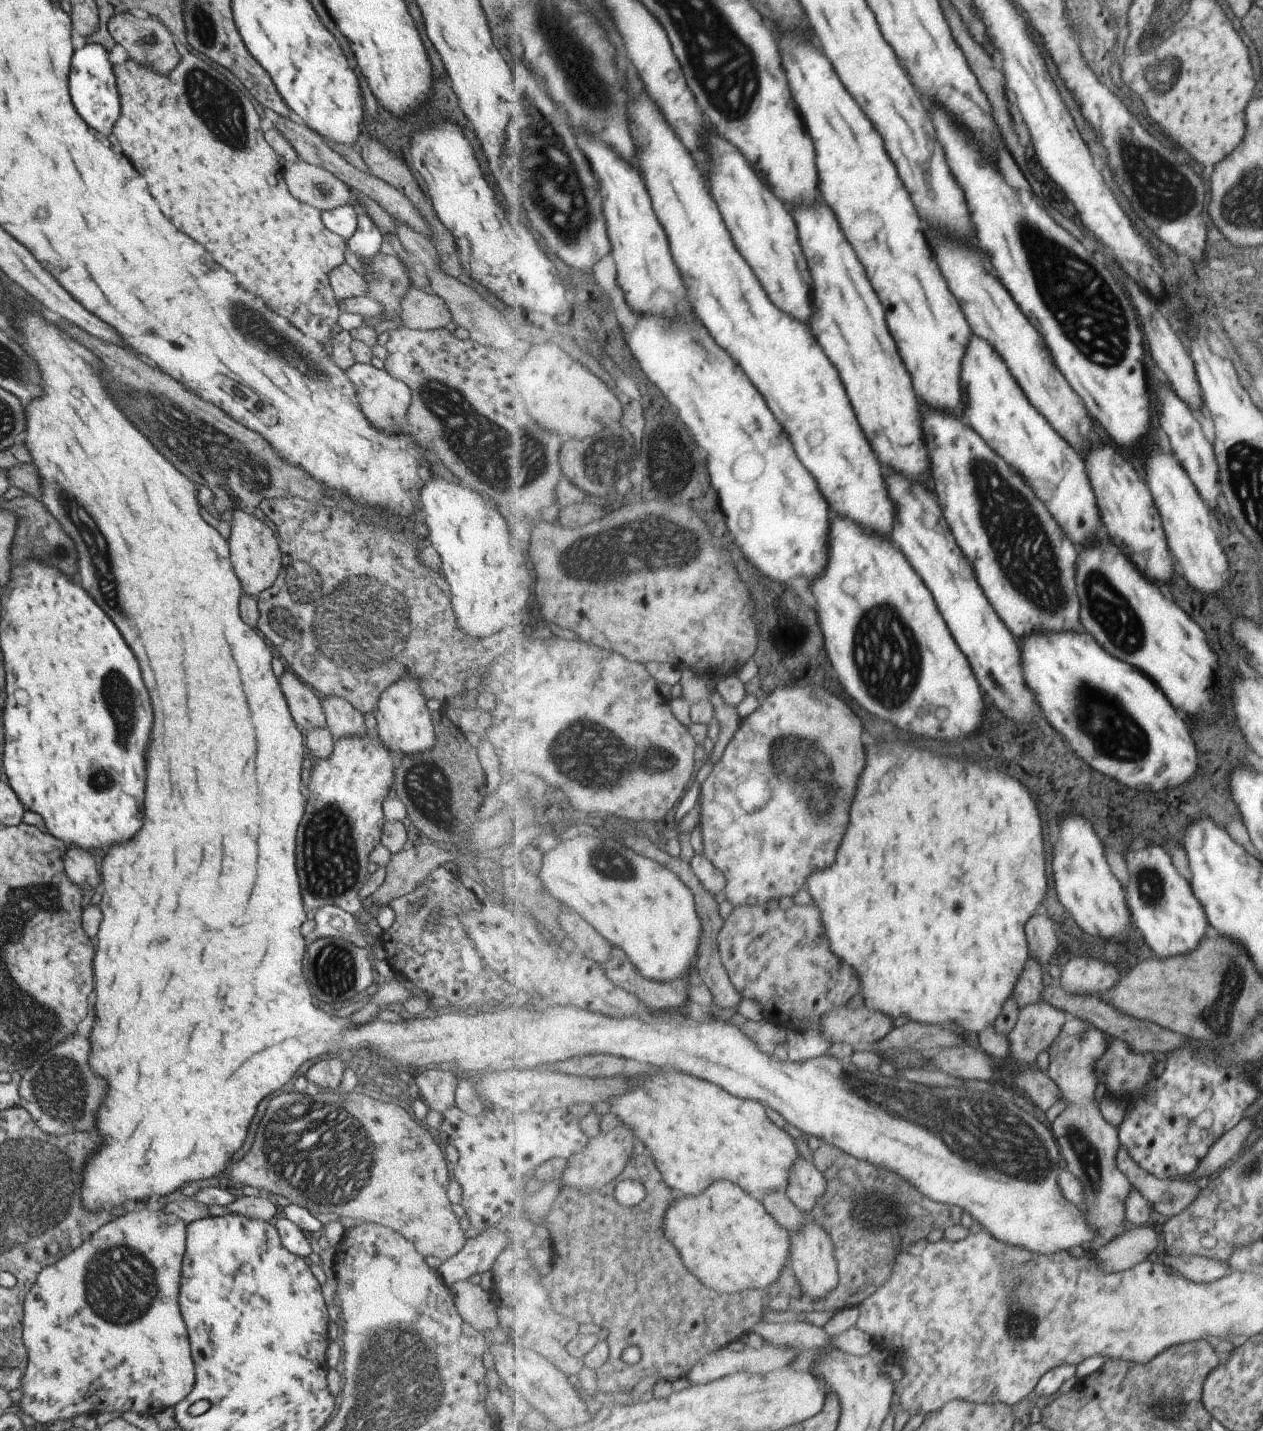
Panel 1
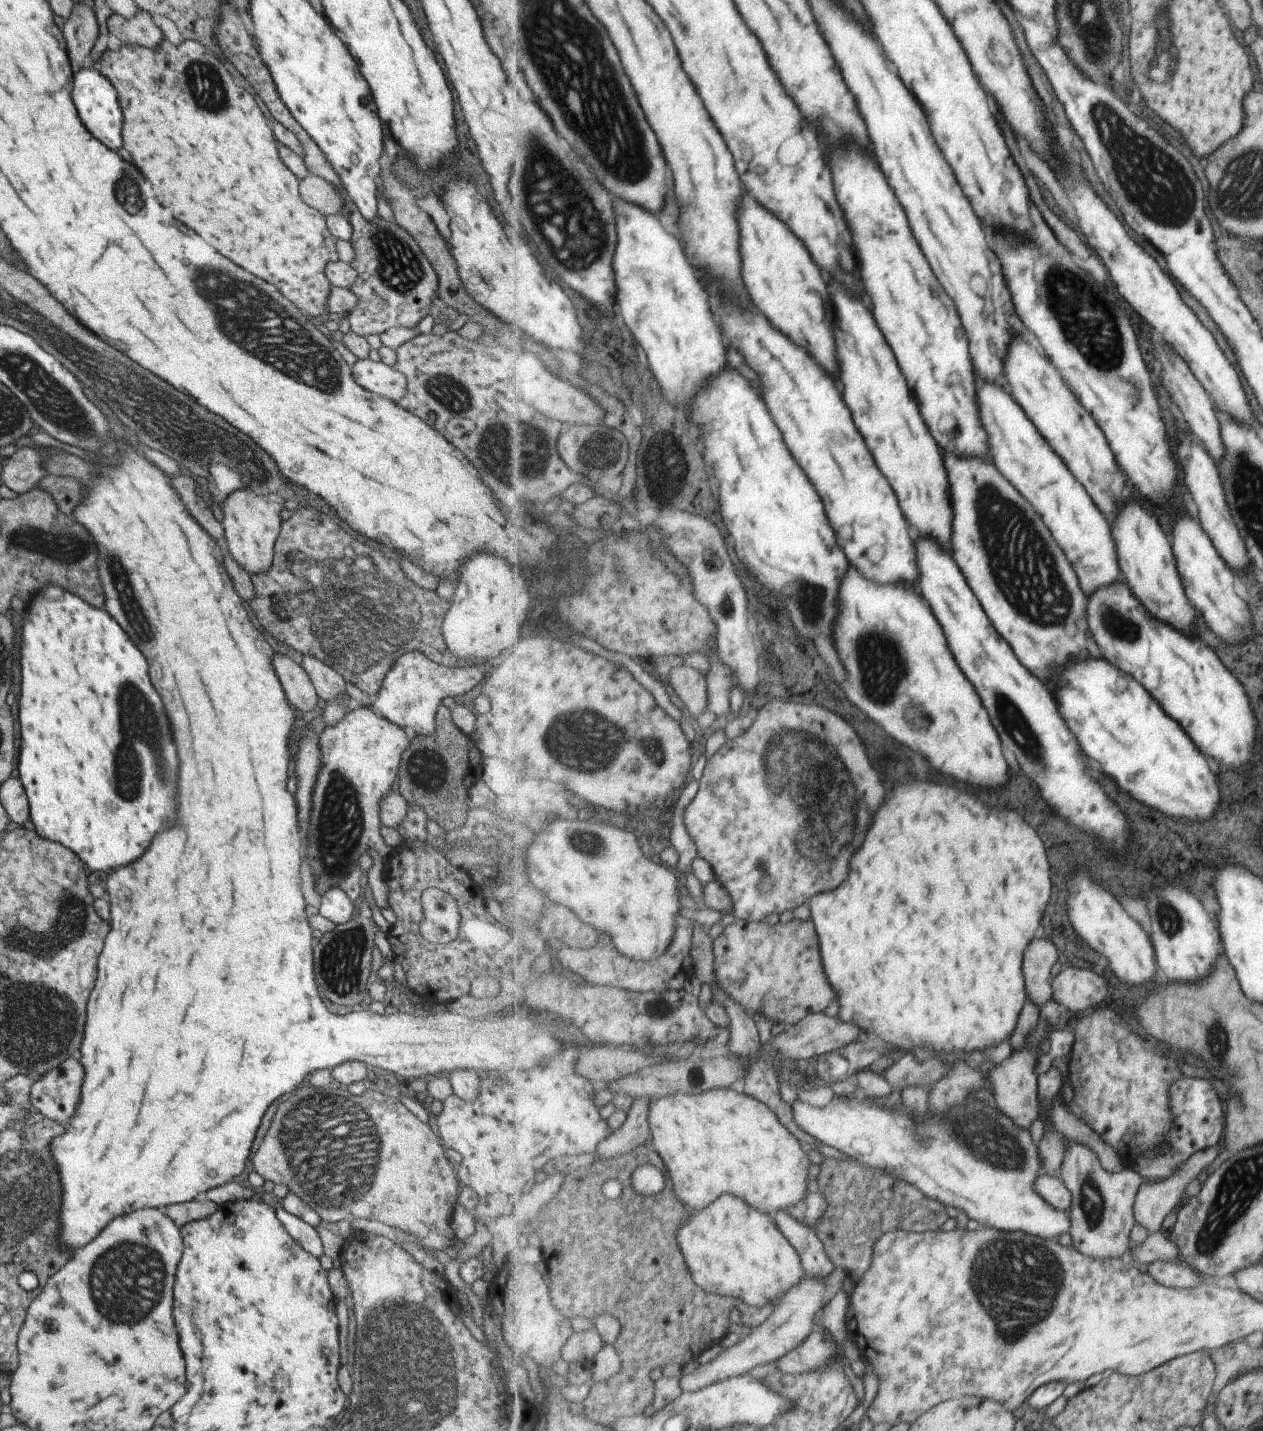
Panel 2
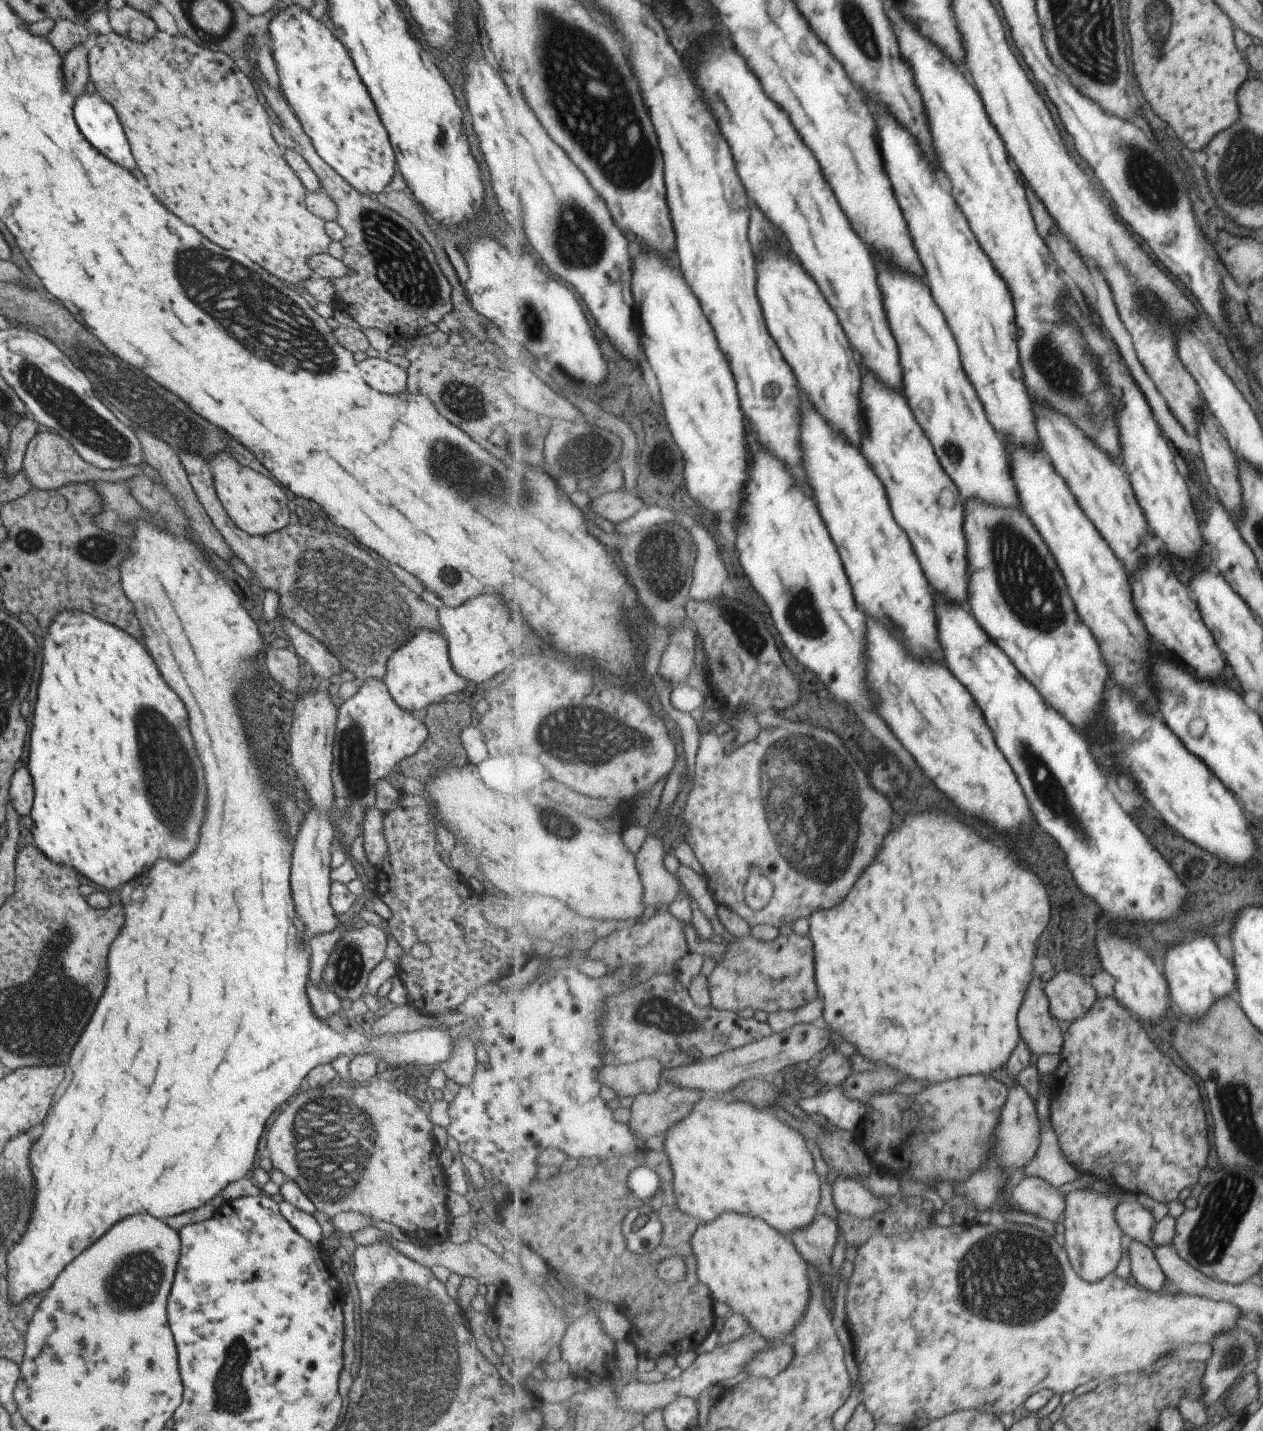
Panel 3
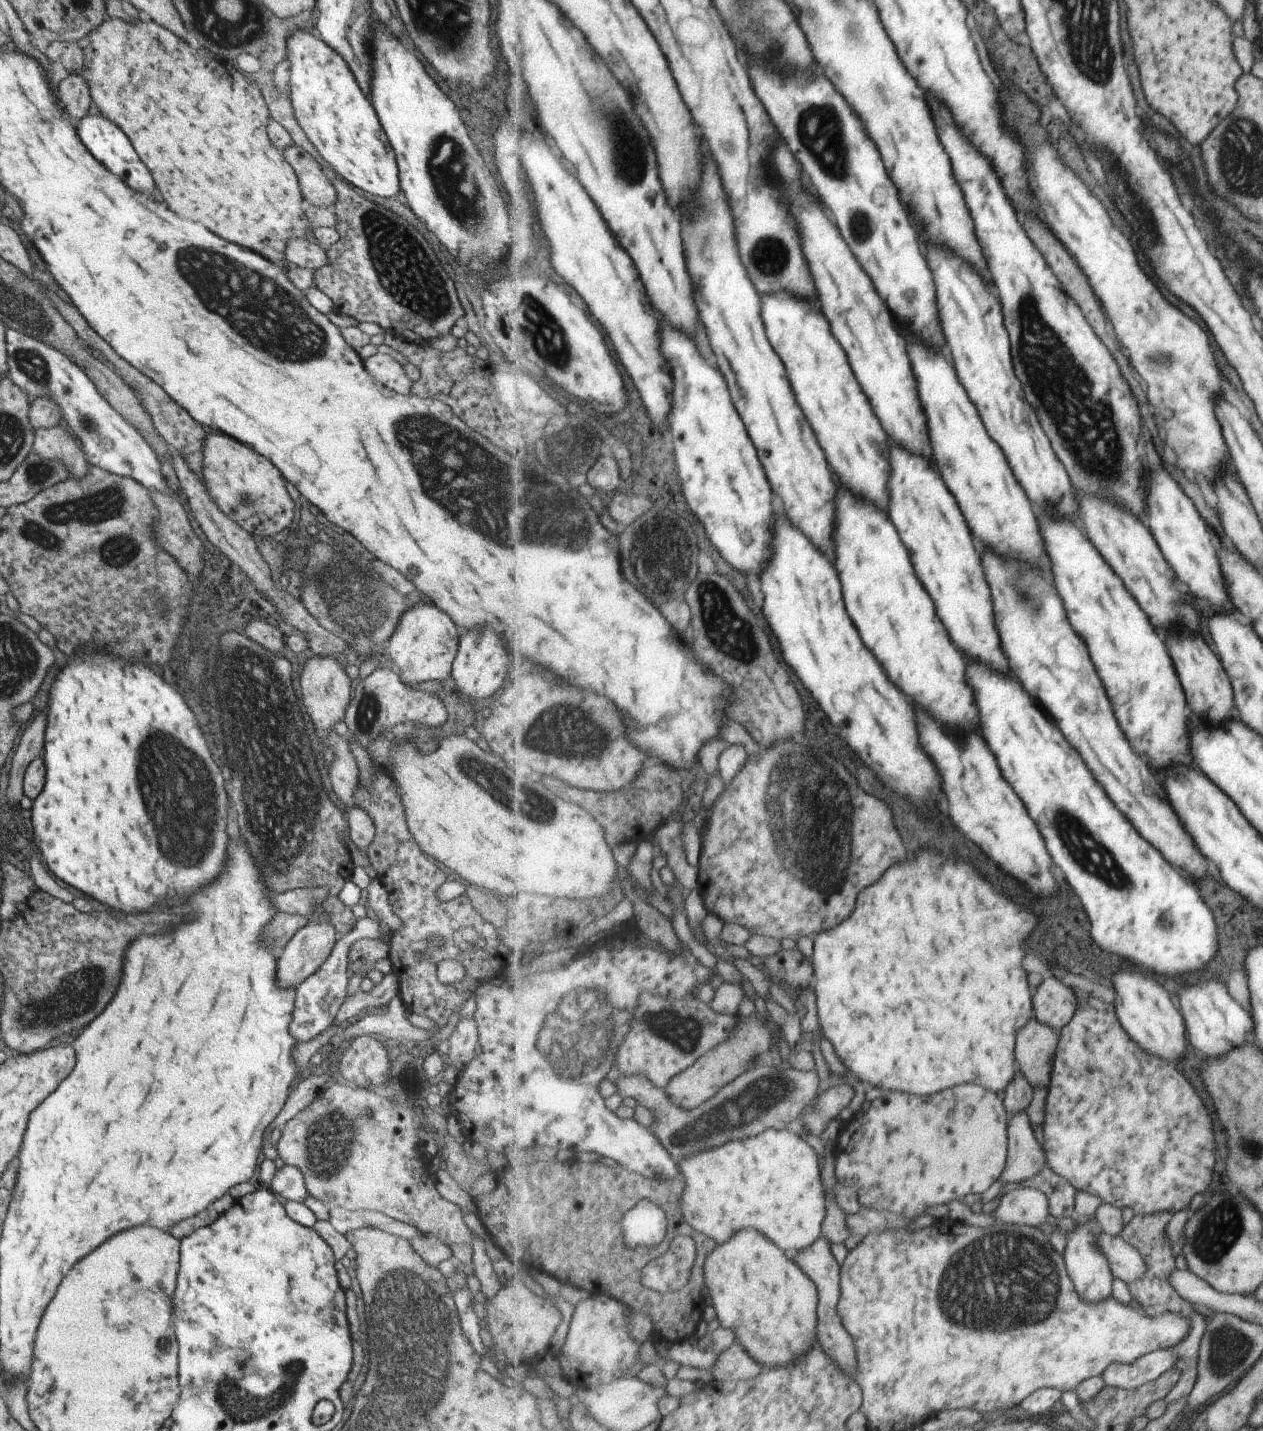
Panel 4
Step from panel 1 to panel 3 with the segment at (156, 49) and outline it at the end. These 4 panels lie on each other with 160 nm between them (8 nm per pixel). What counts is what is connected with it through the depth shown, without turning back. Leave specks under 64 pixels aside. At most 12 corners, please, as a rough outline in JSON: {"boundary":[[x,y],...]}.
{"boundary":[[123,5],[106,13],[112,31],[135,42],[157,32],[147,14]]}

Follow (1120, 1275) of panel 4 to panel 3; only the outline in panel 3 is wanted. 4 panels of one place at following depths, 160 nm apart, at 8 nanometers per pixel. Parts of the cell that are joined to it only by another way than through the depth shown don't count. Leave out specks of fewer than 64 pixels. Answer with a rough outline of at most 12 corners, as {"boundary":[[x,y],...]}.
{"boundary":[[1128,1240],[1125,1253],[1139,1286],[1161,1292],[1166,1274],[1149,1245]]}

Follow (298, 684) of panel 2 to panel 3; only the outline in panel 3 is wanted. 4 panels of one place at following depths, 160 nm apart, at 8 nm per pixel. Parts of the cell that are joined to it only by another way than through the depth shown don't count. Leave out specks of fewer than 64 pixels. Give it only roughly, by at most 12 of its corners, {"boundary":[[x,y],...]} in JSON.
{"boundary":[[290,647],[268,648],[265,668],[287,690],[297,686],[297,657]]}

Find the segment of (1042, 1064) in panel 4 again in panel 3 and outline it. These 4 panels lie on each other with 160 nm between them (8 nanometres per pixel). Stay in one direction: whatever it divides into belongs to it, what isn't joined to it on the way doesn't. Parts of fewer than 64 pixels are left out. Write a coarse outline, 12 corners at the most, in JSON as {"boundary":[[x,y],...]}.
{"boundary":[[1034,976],[1018,1014],[1035,1056],[1062,1054],[1064,1033]]}

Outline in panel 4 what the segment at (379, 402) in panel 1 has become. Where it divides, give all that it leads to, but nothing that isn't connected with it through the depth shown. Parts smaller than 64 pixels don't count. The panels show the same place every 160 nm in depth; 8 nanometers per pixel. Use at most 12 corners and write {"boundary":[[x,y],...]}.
{"boundary":[[376,353],[362,361],[383,386],[411,394],[412,382],[391,356]]}

